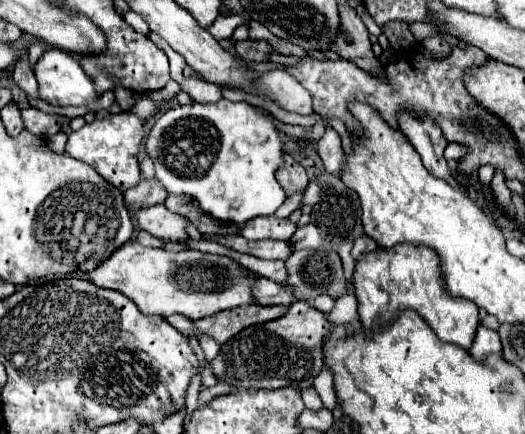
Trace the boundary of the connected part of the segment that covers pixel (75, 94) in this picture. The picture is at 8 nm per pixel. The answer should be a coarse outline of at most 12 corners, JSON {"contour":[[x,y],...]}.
{"contour":[[43,52],[35,64],[41,100],[61,108],[99,96],[71,54]]}

